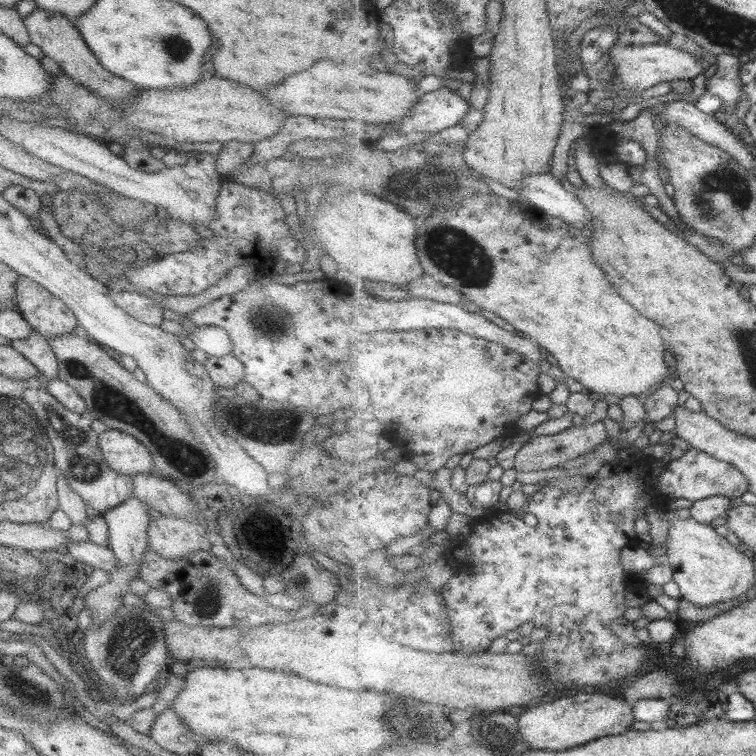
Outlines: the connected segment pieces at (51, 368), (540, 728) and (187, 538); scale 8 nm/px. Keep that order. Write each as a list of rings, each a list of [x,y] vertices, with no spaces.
[[[32,330],[25,338],[10,340],[8,345],[25,358],[25,361],[35,366],[40,375],[48,379],[56,377],[57,359],[44,336]]]
[[[590,691],[570,693],[554,702],[538,705],[522,714],[518,723],[519,732],[527,742],[529,750],[559,752],[575,746],[584,746],[604,737],[623,735],[630,731],[629,728],[635,720],[632,703],[626,699]]]
[[[164,515],[151,519],[146,528],[148,548],[169,560],[181,558],[189,552],[209,551],[211,543],[207,540],[207,533],[202,522]]]

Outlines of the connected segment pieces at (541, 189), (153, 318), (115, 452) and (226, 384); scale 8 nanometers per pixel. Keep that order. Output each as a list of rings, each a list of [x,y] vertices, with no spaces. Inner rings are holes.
[[[551,173],[525,177],[518,193],[528,200],[530,206],[571,225],[583,228],[591,222],[592,216],[582,200],[567,192],[567,188]]]
[[[108,291],[108,293],[115,306],[121,308],[137,321],[160,327],[163,320],[163,308],[151,298],[137,292],[129,291],[120,291],[119,293]]]
[[[105,429],[96,440],[105,464],[119,474],[149,473],[153,463],[148,450],[136,438],[120,430]]]
[[[232,353],[225,356],[207,356],[207,360],[202,363],[211,382],[217,388],[234,389],[242,383],[245,374],[243,364],[235,358]]]

